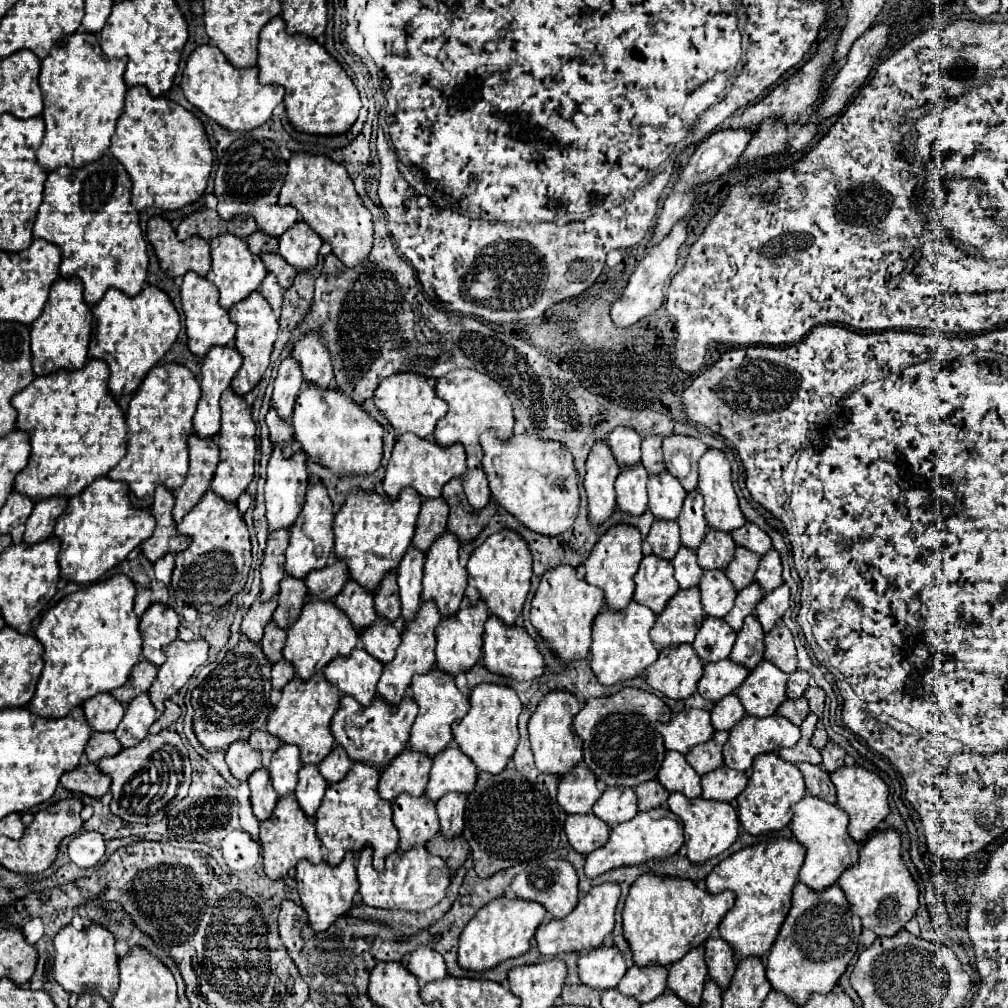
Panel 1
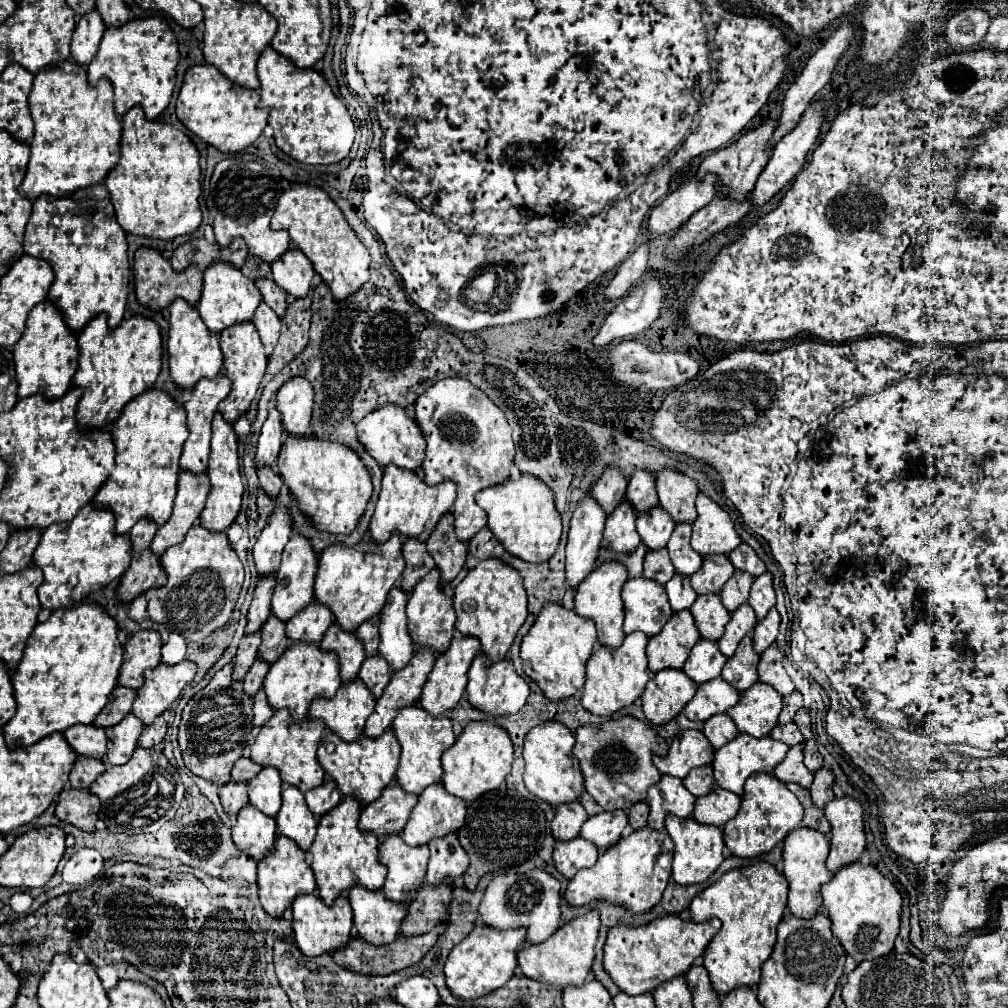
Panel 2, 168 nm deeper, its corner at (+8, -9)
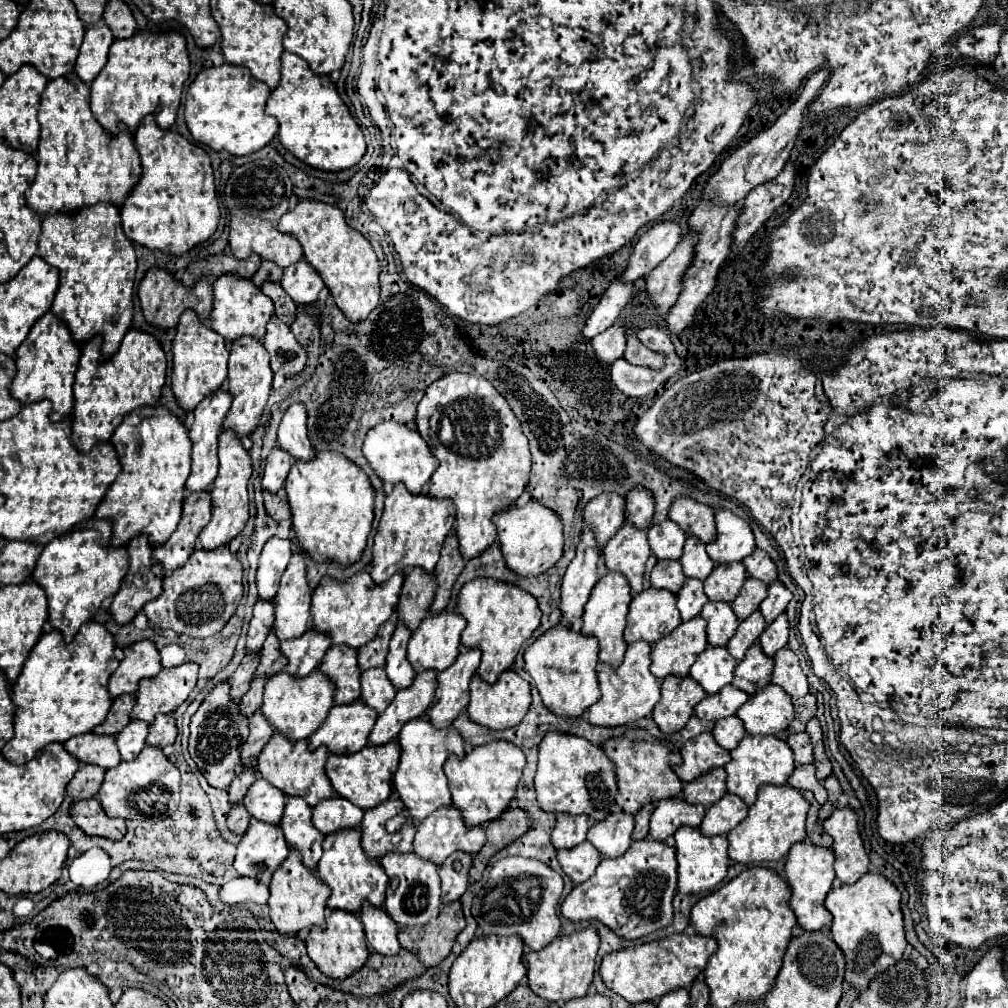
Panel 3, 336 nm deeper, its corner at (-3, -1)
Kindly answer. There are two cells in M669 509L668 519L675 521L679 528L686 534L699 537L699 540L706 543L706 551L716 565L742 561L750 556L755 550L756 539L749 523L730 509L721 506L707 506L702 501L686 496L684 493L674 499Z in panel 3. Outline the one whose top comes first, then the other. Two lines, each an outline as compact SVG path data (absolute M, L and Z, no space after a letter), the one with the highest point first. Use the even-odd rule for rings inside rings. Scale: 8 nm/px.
M682 493L674 499L670 508L668 519L675 521L686 534L692 533L703 543L714 541L716 524L712 506Z
M712 506L716 524L716 535L714 541L706 543L706 551L716 565L742 561L750 556L755 550L756 539L749 523L730 509L721 506Z

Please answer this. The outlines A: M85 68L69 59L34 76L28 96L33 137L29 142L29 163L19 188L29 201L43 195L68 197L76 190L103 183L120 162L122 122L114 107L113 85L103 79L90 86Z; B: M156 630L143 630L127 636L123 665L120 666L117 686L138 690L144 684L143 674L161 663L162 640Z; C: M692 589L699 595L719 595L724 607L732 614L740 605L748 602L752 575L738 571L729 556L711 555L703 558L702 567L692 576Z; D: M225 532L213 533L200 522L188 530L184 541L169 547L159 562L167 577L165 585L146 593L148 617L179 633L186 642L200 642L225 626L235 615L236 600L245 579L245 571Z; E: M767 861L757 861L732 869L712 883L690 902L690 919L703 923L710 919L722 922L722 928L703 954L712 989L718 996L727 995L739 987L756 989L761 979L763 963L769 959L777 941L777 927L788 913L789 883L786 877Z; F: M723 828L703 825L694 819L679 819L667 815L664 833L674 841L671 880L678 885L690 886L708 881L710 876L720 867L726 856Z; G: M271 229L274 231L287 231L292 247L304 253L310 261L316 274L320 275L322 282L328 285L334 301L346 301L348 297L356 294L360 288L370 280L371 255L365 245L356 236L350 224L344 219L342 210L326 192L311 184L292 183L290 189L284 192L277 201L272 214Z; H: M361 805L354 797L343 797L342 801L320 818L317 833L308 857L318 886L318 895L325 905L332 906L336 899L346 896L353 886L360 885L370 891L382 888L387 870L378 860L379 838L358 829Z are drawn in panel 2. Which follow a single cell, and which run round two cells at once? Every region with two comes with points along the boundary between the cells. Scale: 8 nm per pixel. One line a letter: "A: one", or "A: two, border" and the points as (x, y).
A: one
B: one
C: two, border (736, 569), (723, 585), (719, 594)
D: one
E: one
F: one
G: one
H: one

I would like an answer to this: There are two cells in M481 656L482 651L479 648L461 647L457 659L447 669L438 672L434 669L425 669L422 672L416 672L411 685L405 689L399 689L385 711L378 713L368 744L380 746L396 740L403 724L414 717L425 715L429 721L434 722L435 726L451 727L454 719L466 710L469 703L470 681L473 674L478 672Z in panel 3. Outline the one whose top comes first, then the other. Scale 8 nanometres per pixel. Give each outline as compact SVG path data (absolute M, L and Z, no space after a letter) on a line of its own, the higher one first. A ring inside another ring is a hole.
M461 647L457 659L447 669L437 672L435 697L425 716L438 727L451 727L454 719L469 703L470 681L481 662L479 648Z
M425 669L416 672L409 687L399 689L385 711L378 713L368 744L380 746L396 740L403 724L414 717L425 715L437 689L437 672Z

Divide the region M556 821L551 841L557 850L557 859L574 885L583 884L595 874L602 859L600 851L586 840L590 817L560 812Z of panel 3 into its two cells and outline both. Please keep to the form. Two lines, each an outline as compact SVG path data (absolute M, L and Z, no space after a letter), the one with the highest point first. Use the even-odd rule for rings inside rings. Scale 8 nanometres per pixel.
M560 812L556 821L555 829L551 834L555 850L575 847L586 841L591 826L590 817L585 814L572 815Z
M586 840L575 847L558 849L557 859L573 884L579 885L595 874L602 855L590 841Z

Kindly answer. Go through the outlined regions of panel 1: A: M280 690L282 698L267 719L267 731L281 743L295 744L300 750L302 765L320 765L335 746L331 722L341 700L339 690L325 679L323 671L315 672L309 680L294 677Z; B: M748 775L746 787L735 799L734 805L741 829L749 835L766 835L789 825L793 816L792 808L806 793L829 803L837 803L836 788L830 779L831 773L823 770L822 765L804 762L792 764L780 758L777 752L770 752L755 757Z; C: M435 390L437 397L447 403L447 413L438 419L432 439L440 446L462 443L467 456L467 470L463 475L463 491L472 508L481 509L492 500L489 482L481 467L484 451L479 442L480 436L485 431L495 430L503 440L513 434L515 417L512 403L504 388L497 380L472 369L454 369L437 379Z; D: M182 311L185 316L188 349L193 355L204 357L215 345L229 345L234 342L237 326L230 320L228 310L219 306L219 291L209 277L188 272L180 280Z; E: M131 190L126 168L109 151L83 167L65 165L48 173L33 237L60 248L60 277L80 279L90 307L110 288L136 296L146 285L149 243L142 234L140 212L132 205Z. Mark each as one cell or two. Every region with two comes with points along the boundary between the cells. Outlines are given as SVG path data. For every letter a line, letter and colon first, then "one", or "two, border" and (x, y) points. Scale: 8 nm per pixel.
A: one
B: two, border (798, 765), (797, 768), (802, 776), (807, 792)
C: one
D: one
E: one

